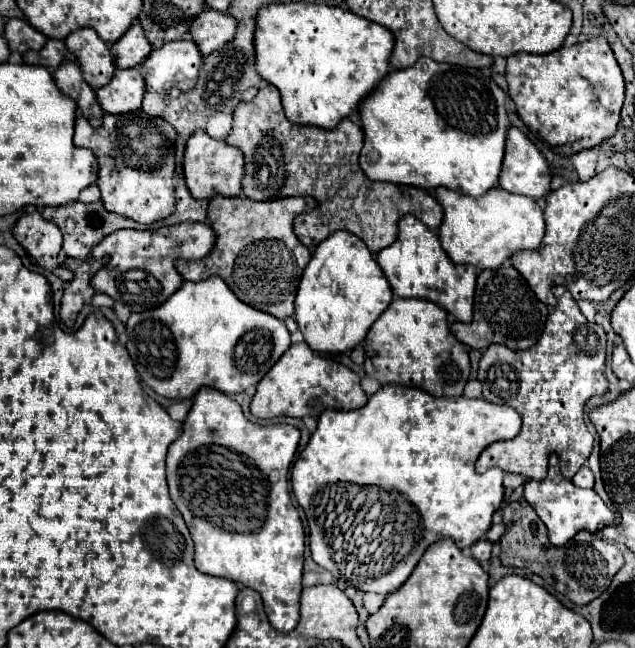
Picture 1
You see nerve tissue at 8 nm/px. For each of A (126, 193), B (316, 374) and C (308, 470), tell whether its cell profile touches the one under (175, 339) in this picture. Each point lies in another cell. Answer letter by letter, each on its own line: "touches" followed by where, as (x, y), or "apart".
A: apart
B: touches (273, 365)
C: apart

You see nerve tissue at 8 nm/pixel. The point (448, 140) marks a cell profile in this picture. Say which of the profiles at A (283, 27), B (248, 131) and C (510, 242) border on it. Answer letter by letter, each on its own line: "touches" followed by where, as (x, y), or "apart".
A: touches (372, 90)
B: touches (364, 172)
C: touches (462, 192)

